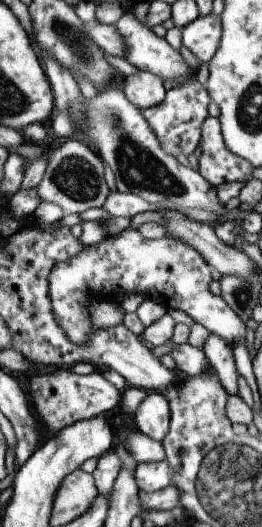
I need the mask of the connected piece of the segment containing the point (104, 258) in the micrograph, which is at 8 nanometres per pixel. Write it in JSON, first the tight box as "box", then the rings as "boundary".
{"box":[51,230,245,345],"boundary":[[[128,230],[120,233],[112,239],[104,239],[96,244],[90,244],[82,254],[70,258],[64,263],[59,263],[51,275],[51,297],[55,308],[55,315],[58,323],[67,333],[72,343],[84,345],[91,337],[94,330],[87,311],[87,303],[95,300],[112,301],[113,304],[120,304],[124,295],[138,293],[144,300],[152,300],[154,303],[170,309],[178,309],[187,313],[189,320],[200,323],[209,333],[221,337],[228,343],[234,345],[238,339],[245,339],[245,324],[234,315],[233,311],[222,301],[220,296],[213,295],[208,289],[212,281],[211,268],[202,259],[201,255],[184,242],[172,238],[146,239],[136,230]]]}

